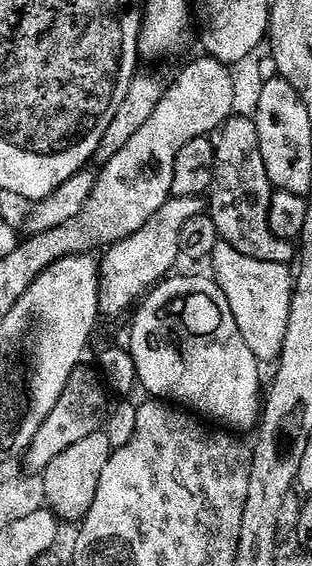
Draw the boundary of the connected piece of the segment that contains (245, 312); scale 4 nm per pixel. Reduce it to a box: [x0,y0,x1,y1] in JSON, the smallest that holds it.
[213,245,296,359]

